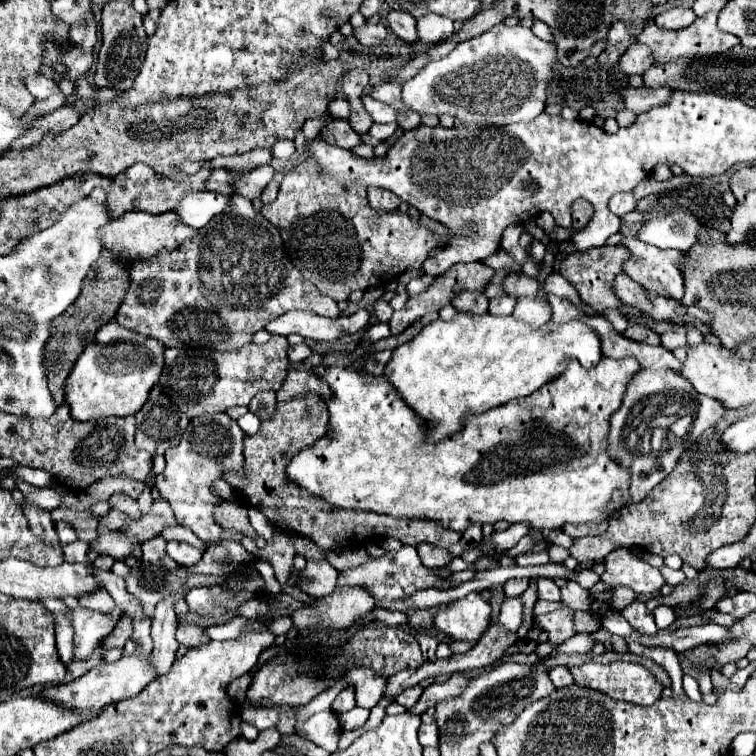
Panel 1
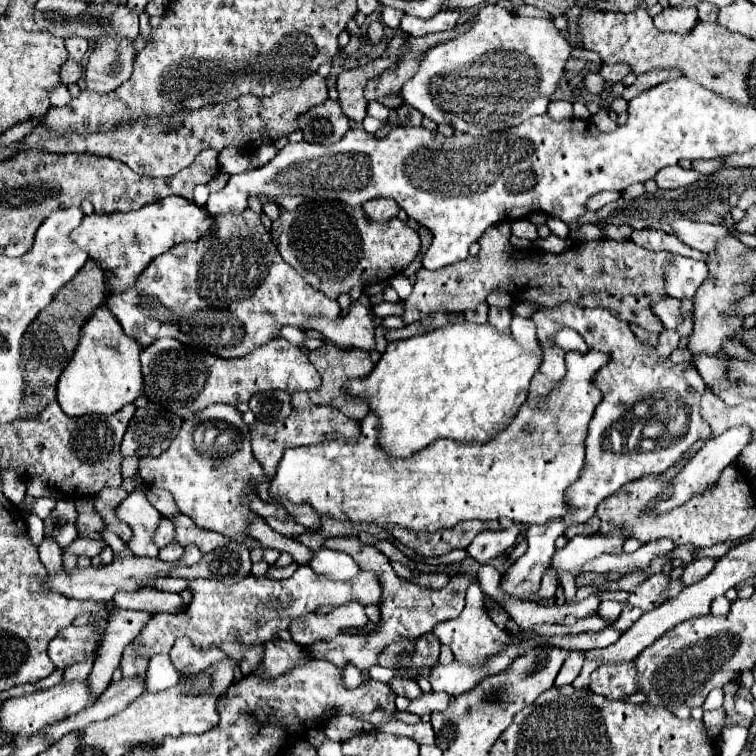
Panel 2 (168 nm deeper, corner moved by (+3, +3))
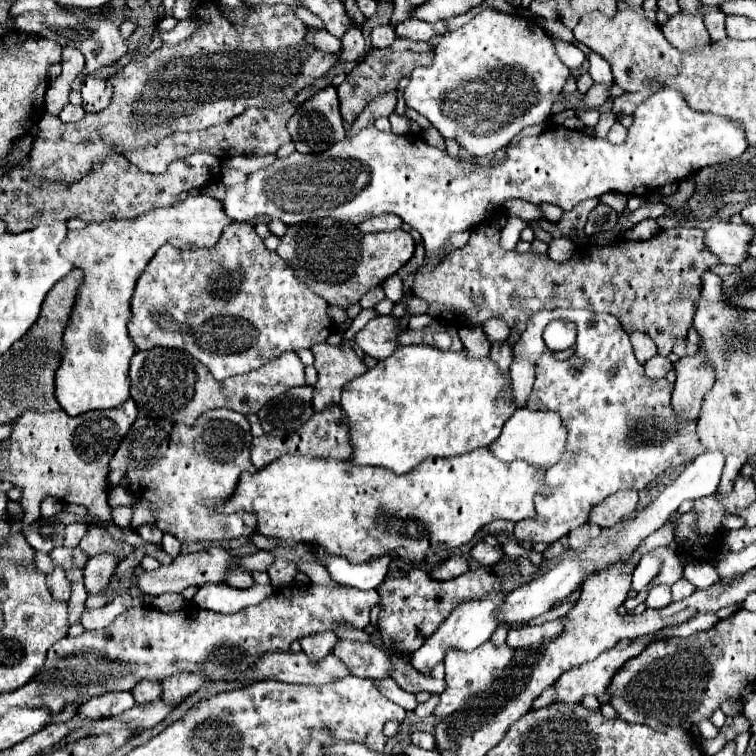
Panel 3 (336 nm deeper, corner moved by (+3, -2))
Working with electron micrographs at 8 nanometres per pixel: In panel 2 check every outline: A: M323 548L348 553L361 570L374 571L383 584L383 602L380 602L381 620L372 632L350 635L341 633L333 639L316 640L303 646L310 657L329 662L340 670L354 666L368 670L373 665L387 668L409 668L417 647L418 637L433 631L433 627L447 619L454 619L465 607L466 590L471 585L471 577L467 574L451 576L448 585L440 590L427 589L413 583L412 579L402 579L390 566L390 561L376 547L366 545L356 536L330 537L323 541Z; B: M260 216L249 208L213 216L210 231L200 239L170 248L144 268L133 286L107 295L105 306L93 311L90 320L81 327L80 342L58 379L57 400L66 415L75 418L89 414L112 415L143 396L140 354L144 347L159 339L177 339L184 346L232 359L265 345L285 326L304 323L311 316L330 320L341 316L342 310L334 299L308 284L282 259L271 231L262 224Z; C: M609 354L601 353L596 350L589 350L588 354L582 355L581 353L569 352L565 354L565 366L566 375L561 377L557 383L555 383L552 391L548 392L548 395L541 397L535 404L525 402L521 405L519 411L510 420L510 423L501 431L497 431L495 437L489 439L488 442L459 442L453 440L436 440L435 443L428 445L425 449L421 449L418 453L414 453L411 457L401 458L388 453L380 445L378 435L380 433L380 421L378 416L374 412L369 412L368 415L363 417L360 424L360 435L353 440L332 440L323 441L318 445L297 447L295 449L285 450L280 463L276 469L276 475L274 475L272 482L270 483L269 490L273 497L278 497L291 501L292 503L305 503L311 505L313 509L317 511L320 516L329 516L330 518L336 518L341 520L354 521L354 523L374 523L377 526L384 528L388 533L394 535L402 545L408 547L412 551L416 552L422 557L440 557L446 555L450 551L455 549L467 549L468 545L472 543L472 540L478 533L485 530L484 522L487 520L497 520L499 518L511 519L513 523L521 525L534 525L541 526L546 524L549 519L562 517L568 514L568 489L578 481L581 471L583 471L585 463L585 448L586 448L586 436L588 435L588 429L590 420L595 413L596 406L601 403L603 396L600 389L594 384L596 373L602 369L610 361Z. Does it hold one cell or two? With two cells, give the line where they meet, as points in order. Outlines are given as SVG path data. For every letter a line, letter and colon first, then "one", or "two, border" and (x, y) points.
A: two, border (416, 640), (403, 637), (389, 643), (376, 656), (377, 664)
B: two, border (104, 306), (115, 318), (122, 330), (143, 347)
C: two, border (483, 522), (463, 520), (433, 531), (411, 530), (390, 523), (383, 527)

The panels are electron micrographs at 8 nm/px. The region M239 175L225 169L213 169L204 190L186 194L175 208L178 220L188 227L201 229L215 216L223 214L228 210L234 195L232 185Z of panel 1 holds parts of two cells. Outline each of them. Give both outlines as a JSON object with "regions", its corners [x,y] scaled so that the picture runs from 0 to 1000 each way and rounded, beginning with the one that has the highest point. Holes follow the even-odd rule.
{"regions":[[[[282,224],[278,235],[274,237],[274,242],[270,246],[270,251],[310,258],[307,245],[316,231],[317,229],[298,224]]],[[[269,251],[246,257],[230,279],[246,299],[266,303],[284,286],[302,278],[306,263],[307,258]]]]}

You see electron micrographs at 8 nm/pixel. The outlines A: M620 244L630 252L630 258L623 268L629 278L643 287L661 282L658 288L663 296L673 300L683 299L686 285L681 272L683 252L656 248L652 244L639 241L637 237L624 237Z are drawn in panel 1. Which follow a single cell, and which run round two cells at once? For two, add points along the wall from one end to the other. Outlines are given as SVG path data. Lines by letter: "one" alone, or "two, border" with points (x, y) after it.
A: one

